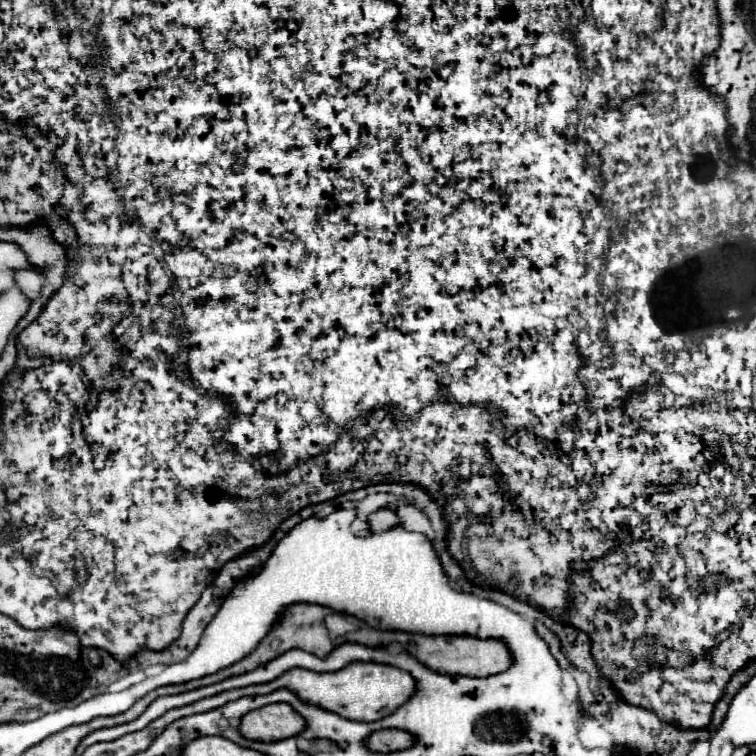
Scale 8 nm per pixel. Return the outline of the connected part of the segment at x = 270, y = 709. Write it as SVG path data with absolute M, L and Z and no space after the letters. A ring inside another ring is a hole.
M273 703L241 717L239 733L251 741L281 741L303 731L305 721L287 703Z

